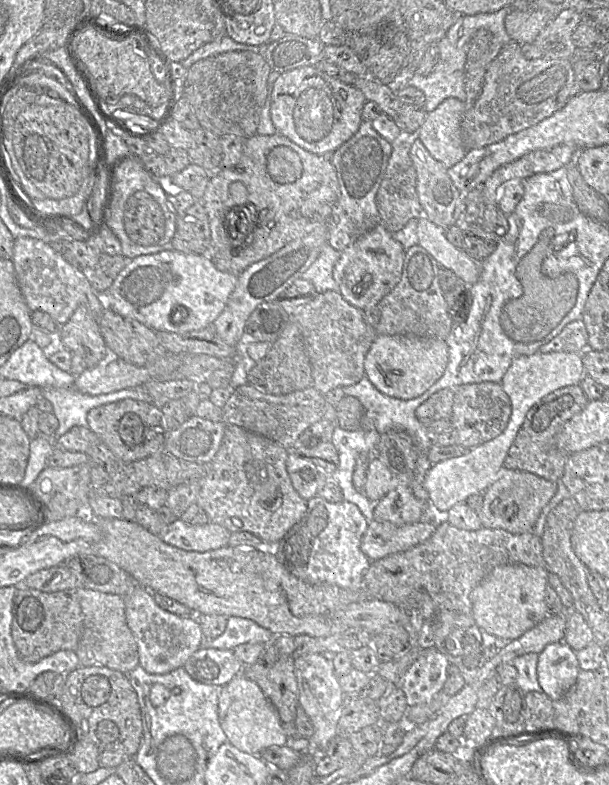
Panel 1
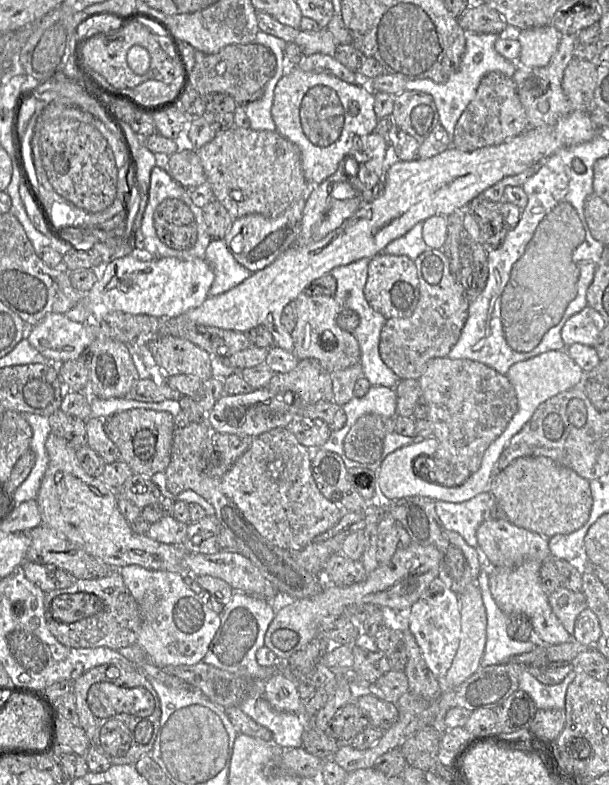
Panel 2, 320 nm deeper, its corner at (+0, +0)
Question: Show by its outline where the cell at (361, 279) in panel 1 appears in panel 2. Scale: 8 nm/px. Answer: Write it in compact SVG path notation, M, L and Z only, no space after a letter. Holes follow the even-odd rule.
M379 253L371 258L364 294L369 304L387 319L410 317L419 301L419 279L412 259L403 255Z

